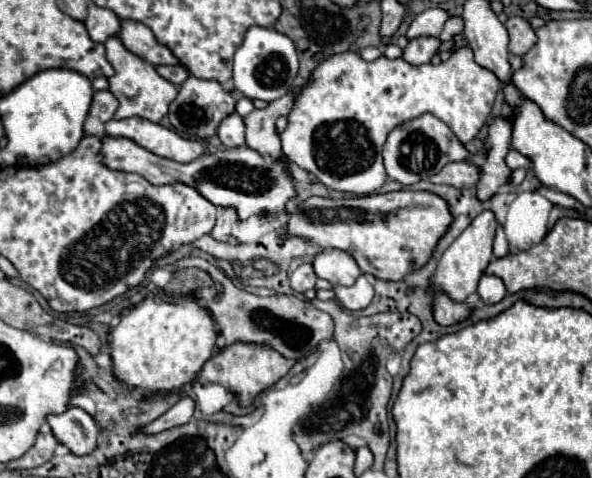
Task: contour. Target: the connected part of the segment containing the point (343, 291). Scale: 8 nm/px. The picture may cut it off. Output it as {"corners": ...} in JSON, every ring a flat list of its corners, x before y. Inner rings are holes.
{"corners":[[361,274,353,286,335,286,335,296,347,310,361,310,371,304,373,284]]}

